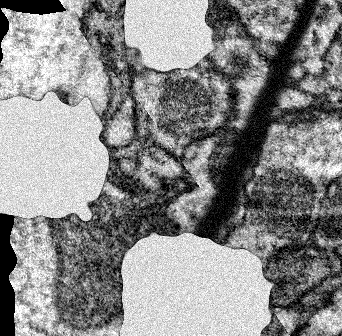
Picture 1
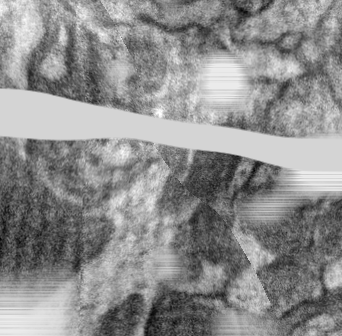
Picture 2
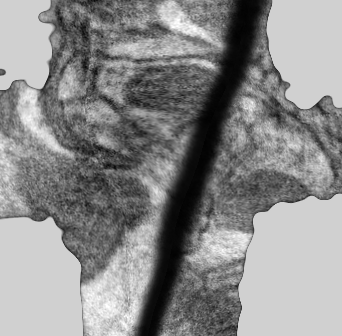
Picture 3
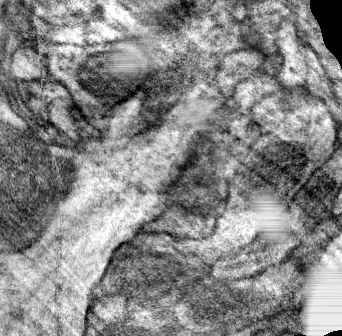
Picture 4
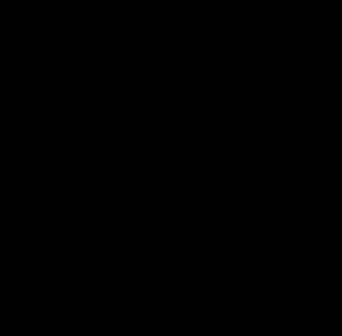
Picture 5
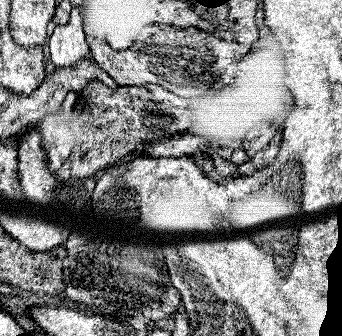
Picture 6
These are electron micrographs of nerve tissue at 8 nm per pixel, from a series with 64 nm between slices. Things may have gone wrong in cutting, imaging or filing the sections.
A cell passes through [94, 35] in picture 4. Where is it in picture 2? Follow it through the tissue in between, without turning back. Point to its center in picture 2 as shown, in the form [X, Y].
[205, 10]

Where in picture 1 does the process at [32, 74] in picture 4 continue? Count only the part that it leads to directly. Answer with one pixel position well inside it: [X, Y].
[122, 131]

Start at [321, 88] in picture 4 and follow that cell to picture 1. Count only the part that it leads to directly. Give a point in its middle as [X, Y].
[337, 65]

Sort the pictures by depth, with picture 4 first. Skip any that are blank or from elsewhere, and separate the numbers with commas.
4, 3, 1, 2, 6

